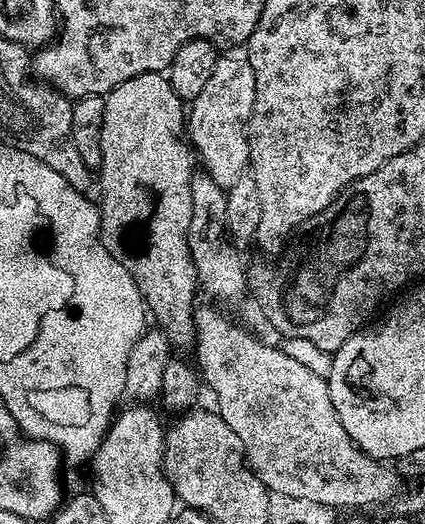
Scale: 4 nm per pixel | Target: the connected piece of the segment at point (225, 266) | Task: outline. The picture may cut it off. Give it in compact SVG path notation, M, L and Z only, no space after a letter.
M209 174L191 176L191 225L188 228L188 250L195 264L200 289L225 302L235 302L246 295L248 273L240 249L232 244L226 228L227 204L224 189Z

